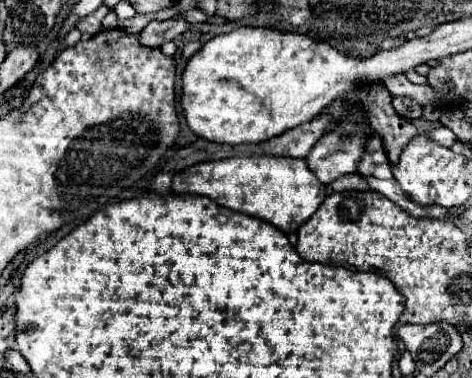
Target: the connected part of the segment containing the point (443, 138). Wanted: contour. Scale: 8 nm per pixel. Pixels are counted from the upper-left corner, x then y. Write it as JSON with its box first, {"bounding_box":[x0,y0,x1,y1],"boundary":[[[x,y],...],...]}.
{"bounding_box":[428,127,456,147],"boundary":[[[436,127],[436,129],[432,129],[428,135],[430,135],[434,141],[438,141],[440,145],[446,145],[446,147],[454,145],[454,141],[456,141],[456,135],[454,135],[448,127]]]}

